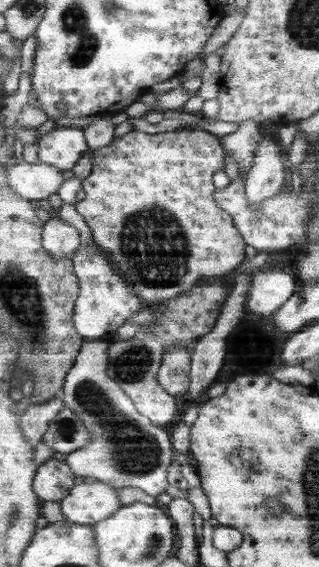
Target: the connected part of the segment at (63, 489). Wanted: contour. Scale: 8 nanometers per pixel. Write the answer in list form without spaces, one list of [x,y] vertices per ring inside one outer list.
[[[51,459],[37,471],[34,487],[43,501],[61,502],[75,486],[76,473],[66,460]]]

